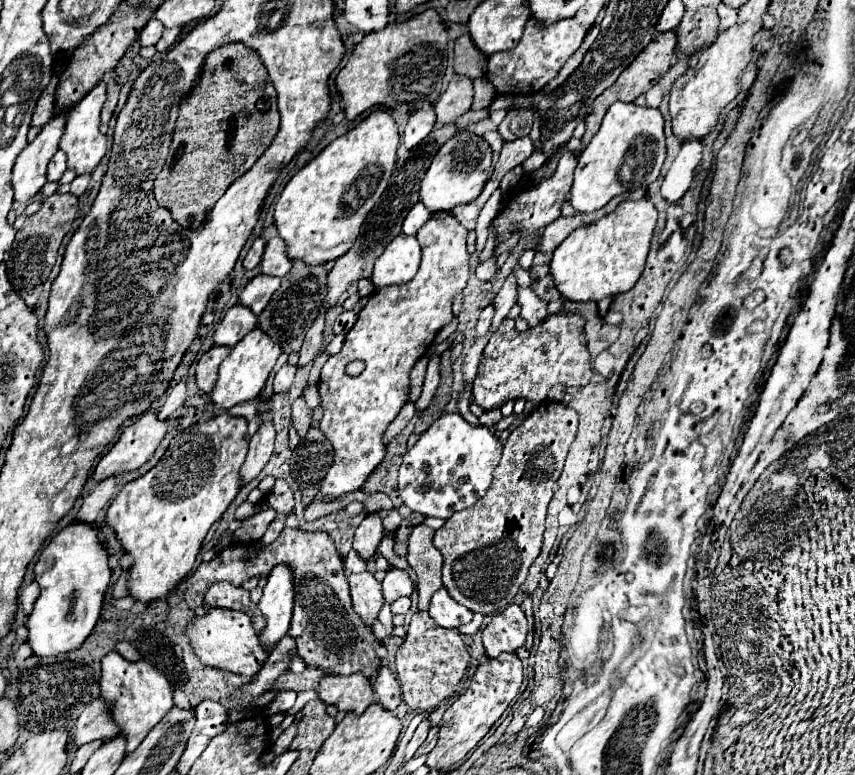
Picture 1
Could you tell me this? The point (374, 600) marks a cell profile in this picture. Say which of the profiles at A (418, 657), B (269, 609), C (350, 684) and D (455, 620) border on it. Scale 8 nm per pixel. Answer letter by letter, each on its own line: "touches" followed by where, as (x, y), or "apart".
A: apart
B: apart
C: apart
D: apart

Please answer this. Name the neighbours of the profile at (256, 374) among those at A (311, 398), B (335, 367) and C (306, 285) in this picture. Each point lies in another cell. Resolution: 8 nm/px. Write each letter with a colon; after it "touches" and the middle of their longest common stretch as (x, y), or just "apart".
A: apart
B: apart
C: touches (270, 338)

